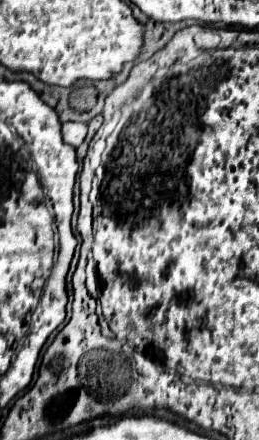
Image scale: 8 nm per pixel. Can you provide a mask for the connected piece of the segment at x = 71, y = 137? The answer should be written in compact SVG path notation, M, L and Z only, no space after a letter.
M67 121L63 123L63 139L65 143L79 147L85 141L87 135L87 123L75 123L75 121Z

